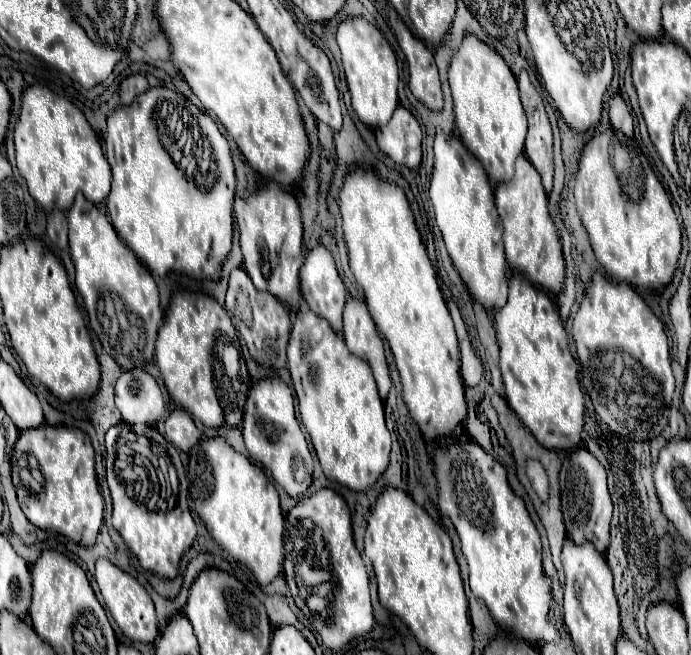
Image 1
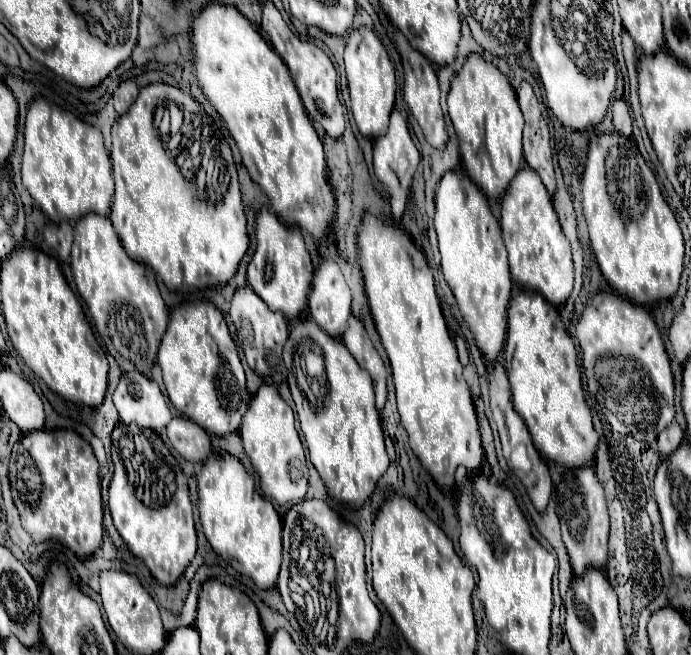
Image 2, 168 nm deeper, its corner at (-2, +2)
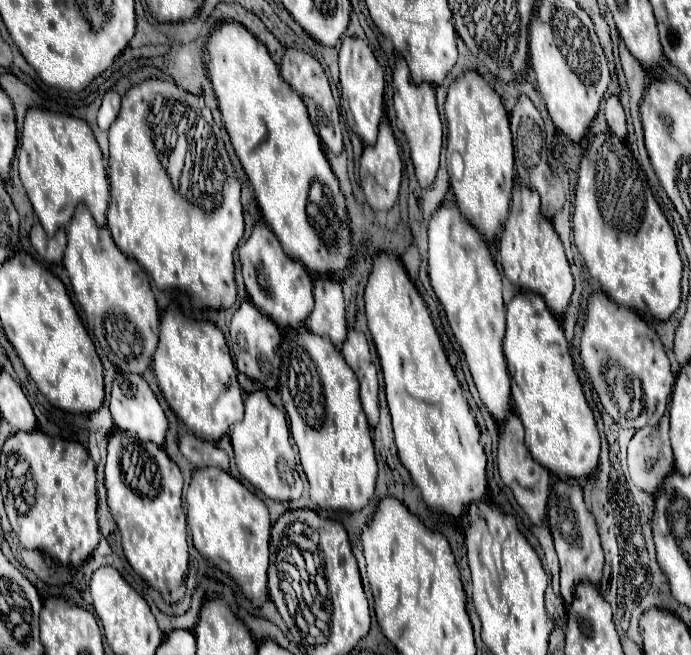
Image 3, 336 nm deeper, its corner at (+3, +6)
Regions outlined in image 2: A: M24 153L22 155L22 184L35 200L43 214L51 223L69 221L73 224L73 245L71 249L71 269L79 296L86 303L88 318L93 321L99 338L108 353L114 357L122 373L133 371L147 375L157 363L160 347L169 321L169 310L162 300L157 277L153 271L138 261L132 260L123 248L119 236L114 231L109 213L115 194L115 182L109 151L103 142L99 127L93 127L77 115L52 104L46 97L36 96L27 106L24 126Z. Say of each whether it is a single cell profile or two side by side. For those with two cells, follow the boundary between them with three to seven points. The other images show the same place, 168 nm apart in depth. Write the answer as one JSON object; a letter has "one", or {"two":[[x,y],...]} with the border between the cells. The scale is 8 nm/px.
{"A":{"two":[[108,215],[87,212],[73,224]]}}

